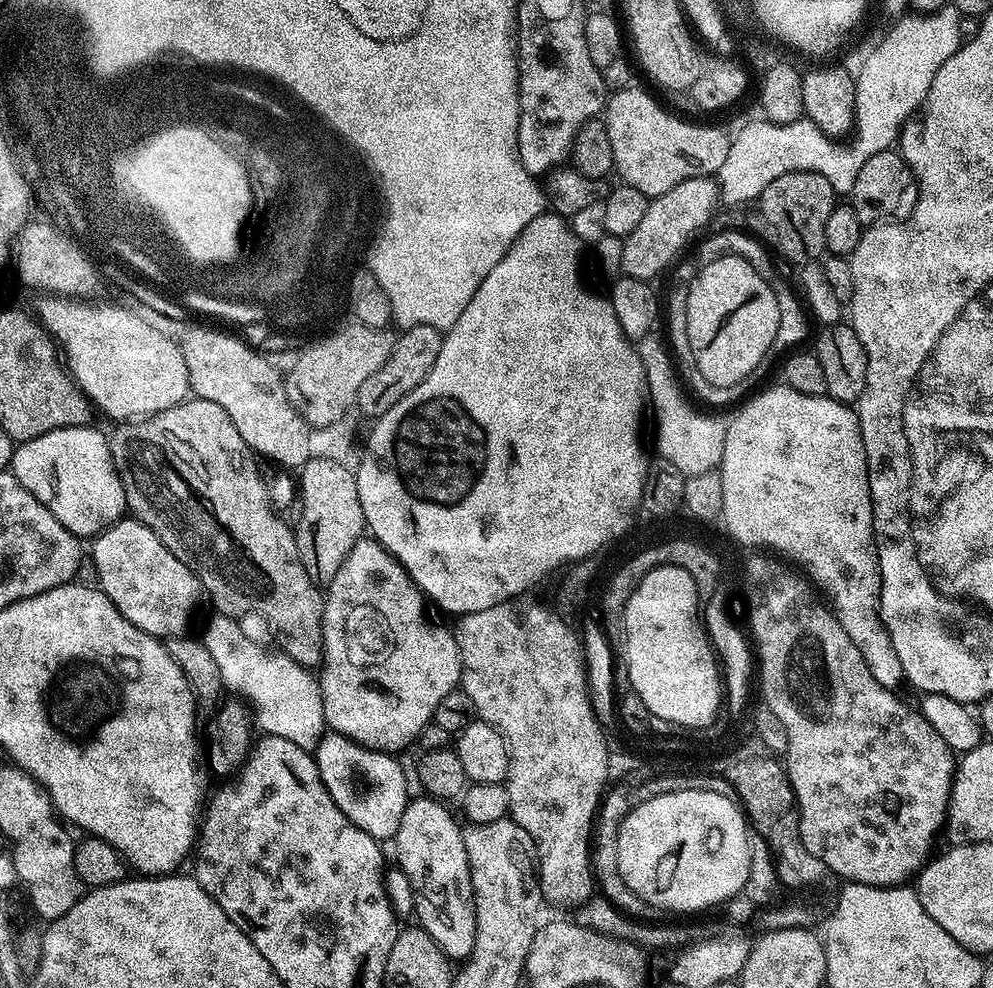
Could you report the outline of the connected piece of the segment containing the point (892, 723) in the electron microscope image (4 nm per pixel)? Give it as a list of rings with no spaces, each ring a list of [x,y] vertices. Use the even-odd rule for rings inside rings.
[[[752,554],[748,560],[748,569],[744,572],[744,584],[748,587],[748,624],[752,627],[751,639],[754,641],[754,652],[758,657],[758,678],[760,688],[764,691],[763,703],[782,722],[786,730],[786,771],[792,783],[792,795],[800,818],[802,842],[814,858],[824,864],[829,873],[841,876],[841,881],[853,884],[869,884],[879,888],[890,888],[911,881],[919,873],[929,859],[928,851],[932,848],[932,838],[936,831],[945,825],[948,810],[948,799],[952,796],[952,778],[954,775],[954,753],[951,748],[938,738],[938,730],[926,722],[919,711],[907,708],[896,697],[897,693],[890,688],[883,688],[874,680],[866,658],[862,658],[862,650],[854,646],[850,634],[842,630],[835,612],[818,595],[817,589],[799,571],[793,570],[787,563],[764,554]]]

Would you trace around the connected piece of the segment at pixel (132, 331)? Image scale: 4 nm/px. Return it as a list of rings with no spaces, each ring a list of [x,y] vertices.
[[[55,294],[44,298],[38,320],[62,349],[63,363],[97,413],[105,412],[115,422],[135,422],[189,399],[183,347],[143,320],[135,307],[92,308]]]

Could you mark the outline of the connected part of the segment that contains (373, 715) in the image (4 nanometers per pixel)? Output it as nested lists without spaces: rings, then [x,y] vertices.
[[[362,538],[356,543],[354,550],[350,550],[346,562],[342,562],[338,574],[334,574],[334,578],[326,586],[324,597],[322,634],[324,635],[325,659],[318,679],[324,702],[324,722],[331,731],[341,732],[343,736],[370,750],[400,754],[407,744],[415,745],[421,730],[432,723],[432,715],[434,710],[438,710],[438,702],[442,702],[442,698],[446,698],[446,694],[450,694],[460,684],[460,651],[456,645],[455,635],[449,629],[447,632],[446,629],[439,628],[438,625],[428,621],[428,616],[424,613],[424,604],[426,605],[426,597],[420,587],[412,581],[405,568],[375,538]]]

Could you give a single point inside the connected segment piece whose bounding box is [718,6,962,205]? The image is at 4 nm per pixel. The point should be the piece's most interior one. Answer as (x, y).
(892, 84)

